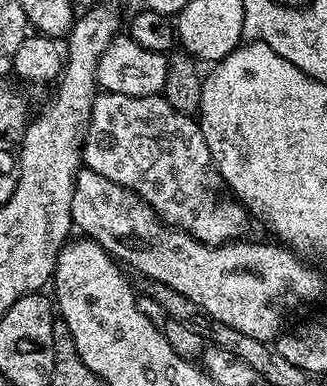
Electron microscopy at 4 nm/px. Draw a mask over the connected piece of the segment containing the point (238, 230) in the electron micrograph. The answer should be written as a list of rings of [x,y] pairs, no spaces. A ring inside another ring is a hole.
[[[101,92],[94,97],[89,121],[83,131],[82,163],[88,169],[107,176],[126,190],[134,193],[157,213],[161,221],[187,231],[192,238],[220,246],[223,242],[244,239],[245,225],[250,217],[241,202],[224,198],[217,189],[223,183],[213,165],[213,154],[203,140],[201,123],[196,117],[179,112],[160,93],[131,96]]]

